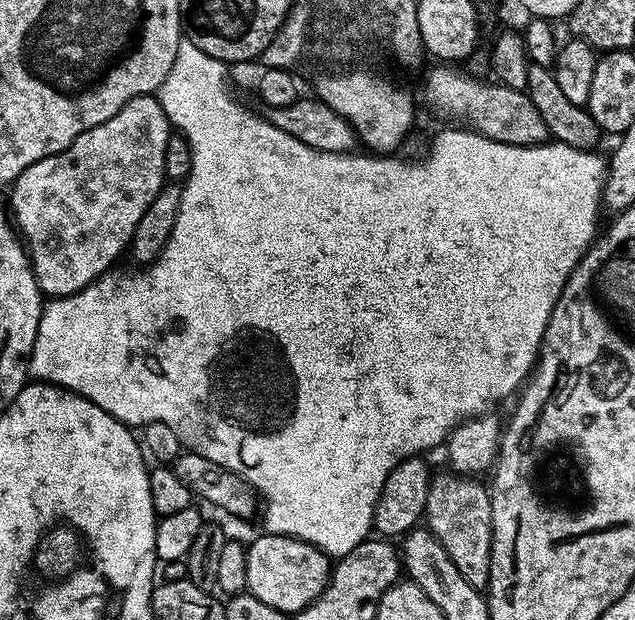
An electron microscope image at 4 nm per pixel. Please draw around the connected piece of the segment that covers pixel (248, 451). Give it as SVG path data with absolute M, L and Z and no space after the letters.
M182 41L179 45L177 56L171 65L171 73L167 73L167 77L161 82L159 88L163 113L169 119L170 124L184 135L193 154L191 173L181 187L181 204L179 205L179 213L175 217L175 229L171 229L171 237L164 249L144 269L133 269L137 271L110 269L73 295L50 298L41 309L35 345L29 355L29 373L34 380L53 383L57 387L66 387L68 391L74 391L77 395L87 397L95 405L99 405L99 409L111 413L111 417L115 417L130 429L143 429L149 423L167 425L167 429L171 429L175 433L175 437L179 437L184 450L199 453L199 457L207 457L207 461L215 461L215 465L228 471L234 471L239 478L247 480L252 485L253 490L257 492L264 503L264 530L268 534L289 535L292 539L302 539L315 545L324 555L340 557L351 553L351 549L355 549L355 545L370 538L371 532L374 530L375 505L379 501L383 481L387 481L387 477L391 473L391 469L395 469L395 465L399 465L402 459L420 456L425 453L421 451L429 451L432 447L439 446L440 443L442 446L448 440L449 434L460 423L472 419L474 415L486 414L490 410L489 402L497 403L500 399L507 398L513 390L516 392L530 378L541 353L541 340L545 337L549 318L559 301L561 291L567 285L567 281L573 270L576 269L579 260L593 246L595 236L598 234L597 214L602 214L603 211L601 190L605 184L607 163L604 158L600 159L596 155L598 152L593 149L584 151L556 141L538 143L535 147L507 145L494 139L488 139L485 135L479 135L472 129L462 129L457 125L446 126L449 127L446 131L439 132L433 139L433 148L430 149L429 156L426 159L417 159L414 163L404 163L401 159L393 159L397 157L378 157L373 153L364 153L365 155L357 155L358 153L348 151L327 153L319 149L311 149L311 145L303 145L303 141L291 137L291 133L283 133L283 129L277 129L275 125L271 125L271 121L264 114L256 115L255 112L248 111L243 104L237 103L236 97L229 92L229 75L225 71L228 71L226 64L222 63L220 59L203 53L203 49L199 49L193 43Z

